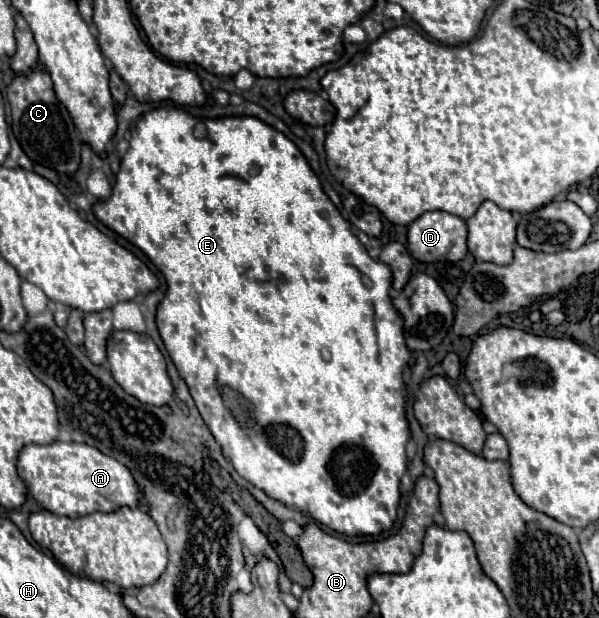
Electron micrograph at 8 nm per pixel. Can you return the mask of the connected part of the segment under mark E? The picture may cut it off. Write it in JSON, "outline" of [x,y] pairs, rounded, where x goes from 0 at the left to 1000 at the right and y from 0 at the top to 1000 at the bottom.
{"outline":[[[294,172],[244,181],[220,207],[217,239],[200,262],[187,314],[157,330],[157,350],[184,372],[230,398],[277,450],[277,476],[260,502],[260,524],[274,560],[371,731],[384,741],[394,764],[451,806],[494,819],[528,845],[558,861],[601,867],[634,864],[661,841],[668,812],[668,770],[678,764],[678,715],[684,709],[671,644],[671,592],[684,570],[674,557],[671,511],[658,502],[648,469],[654,440],[644,427],[614,414],[588,366],[541,314],[531,285],[514,269],[504,246],[471,214],[457,210],[427,188],[327,191]]]}

